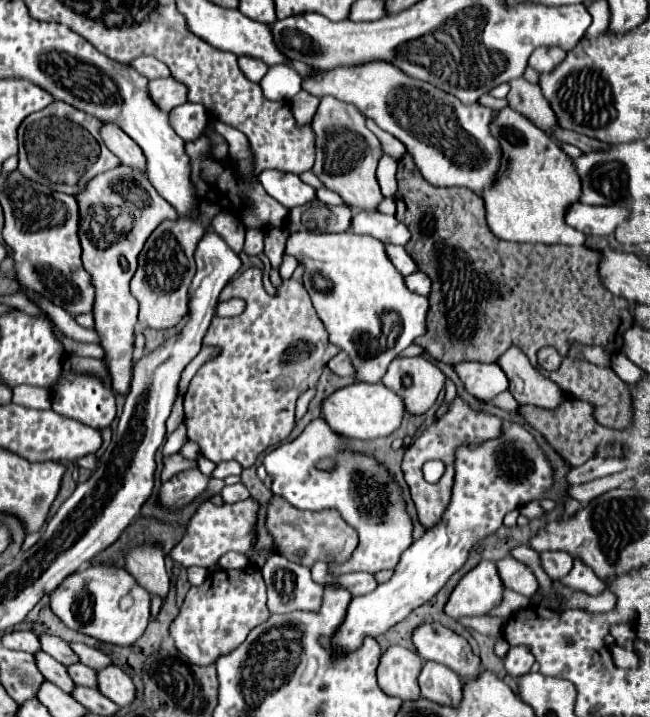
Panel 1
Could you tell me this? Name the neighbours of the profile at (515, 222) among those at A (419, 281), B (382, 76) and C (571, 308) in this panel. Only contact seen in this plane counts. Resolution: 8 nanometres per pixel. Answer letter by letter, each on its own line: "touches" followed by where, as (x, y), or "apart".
A: apart
B: touches (499, 150)
C: touches (519, 242)

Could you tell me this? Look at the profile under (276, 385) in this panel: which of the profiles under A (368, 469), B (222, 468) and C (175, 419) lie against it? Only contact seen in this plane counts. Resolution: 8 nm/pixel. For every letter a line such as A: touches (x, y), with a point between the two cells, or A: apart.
A: touches (275, 446)
B: touches (232, 460)
C: touches (183, 408)

